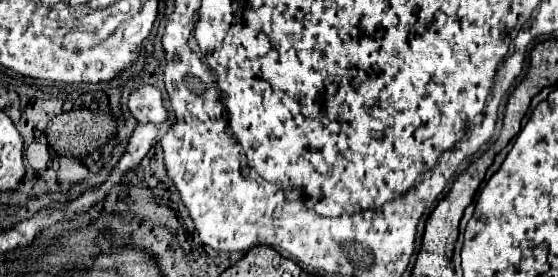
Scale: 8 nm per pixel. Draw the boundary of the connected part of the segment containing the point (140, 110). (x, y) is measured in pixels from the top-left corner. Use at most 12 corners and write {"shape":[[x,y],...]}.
{"shape":[[154,86],[132,92],[128,108],[140,124],[162,124],[168,112]]}

